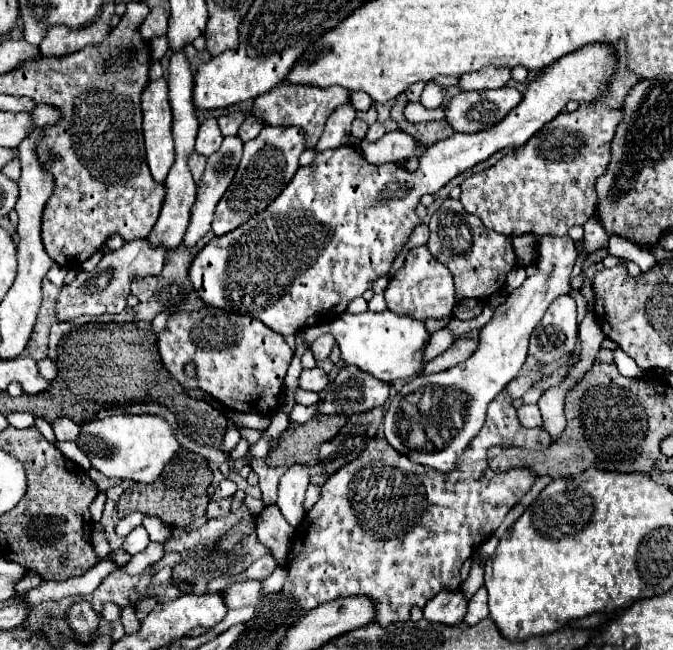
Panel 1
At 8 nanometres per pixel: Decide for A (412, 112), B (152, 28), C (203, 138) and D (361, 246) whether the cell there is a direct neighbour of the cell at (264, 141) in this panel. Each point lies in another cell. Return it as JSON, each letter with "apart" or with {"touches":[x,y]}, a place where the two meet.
{"A":"apart","B":"apart","C":"apart","D":{"touches":[264,208]}}

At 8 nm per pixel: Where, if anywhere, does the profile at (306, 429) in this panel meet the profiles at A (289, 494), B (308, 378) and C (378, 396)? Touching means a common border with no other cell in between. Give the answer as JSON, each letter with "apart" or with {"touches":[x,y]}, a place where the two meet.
{"A":{"touches":[298,464]},"B":"apart","C":{"touches":[332,413]}}

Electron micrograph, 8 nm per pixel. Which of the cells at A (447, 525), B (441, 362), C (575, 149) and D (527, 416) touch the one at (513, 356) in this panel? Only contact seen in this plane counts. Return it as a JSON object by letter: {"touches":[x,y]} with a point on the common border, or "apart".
{"A":{"touches":[460,456]},"B":{"touches":[456,364]},"C":{"touches":[554,235]},"D":"apart"}

